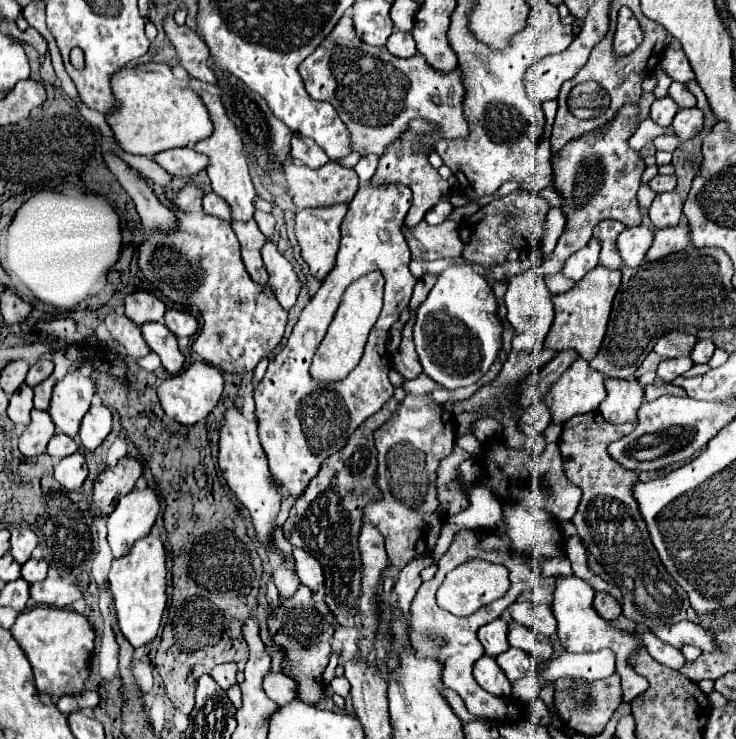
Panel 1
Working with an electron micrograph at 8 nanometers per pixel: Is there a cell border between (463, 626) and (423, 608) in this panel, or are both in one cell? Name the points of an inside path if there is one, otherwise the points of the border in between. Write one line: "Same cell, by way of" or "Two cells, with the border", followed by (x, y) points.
Same cell, by way of (426, 619)

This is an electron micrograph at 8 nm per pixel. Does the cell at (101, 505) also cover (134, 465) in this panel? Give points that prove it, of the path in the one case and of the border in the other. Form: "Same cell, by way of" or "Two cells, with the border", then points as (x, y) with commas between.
Same cell, by way of (119, 483)

